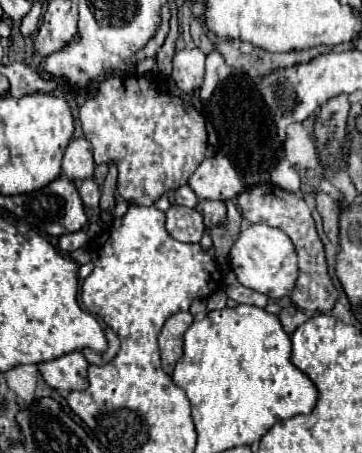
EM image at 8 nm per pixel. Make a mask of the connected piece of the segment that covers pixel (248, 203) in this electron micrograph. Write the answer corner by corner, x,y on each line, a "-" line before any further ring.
257,185
257,187
247,187
243,193
239,193
237,205
241,209
241,215
249,223
267,223
271,227
277,227
283,233
287,233
289,239
293,241
293,245
297,249
297,257
299,257
299,277
297,277
297,283
295,283
289,299
303,311
313,311
313,313
331,311
339,293
333,287
331,277
327,275
323,243
315,231
311,209
309,209
307,201
301,197
301,193
289,193
275,185

